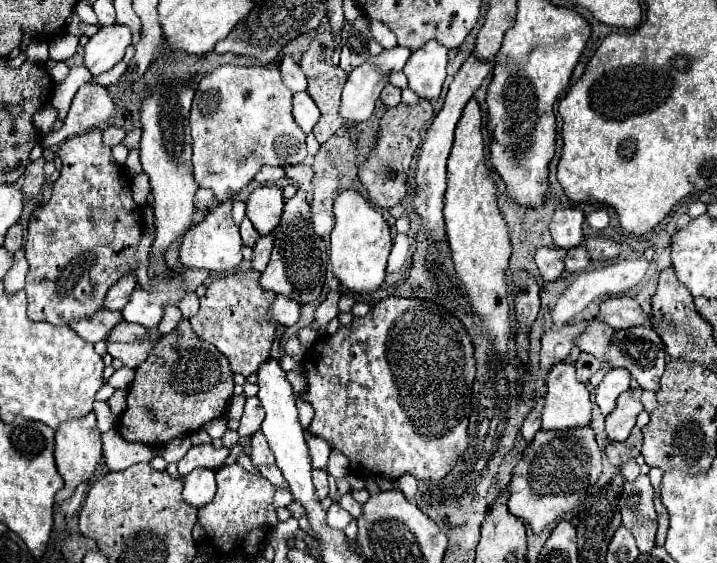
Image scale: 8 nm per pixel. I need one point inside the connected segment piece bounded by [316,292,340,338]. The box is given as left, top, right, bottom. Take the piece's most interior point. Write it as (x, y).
(328, 309)

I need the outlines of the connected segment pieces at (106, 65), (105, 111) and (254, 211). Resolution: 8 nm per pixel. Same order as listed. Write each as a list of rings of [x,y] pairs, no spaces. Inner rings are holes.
[[[120,24],[102,26],[84,46],[84,66],[92,76],[104,74],[114,68],[130,44],[130,30]]]
[[[96,82],[80,86],[76,92],[70,112],[64,120],[60,132],[50,132],[41,142],[42,148],[51,148],[62,144],[64,140],[76,134],[82,134],[90,128],[104,128],[114,114],[114,102],[108,90]]]
[[[278,186],[256,188],[246,202],[246,216],[252,220],[258,234],[268,234],[280,222],[284,208],[282,190]]]

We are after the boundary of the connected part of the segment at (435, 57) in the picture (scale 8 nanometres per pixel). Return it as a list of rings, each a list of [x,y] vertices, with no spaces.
[[[426,42],[420,50],[416,50],[408,58],[404,66],[408,86],[420,98],[436,100],[446,80],[446,64],[448,64],[448,50],[438,42]]]

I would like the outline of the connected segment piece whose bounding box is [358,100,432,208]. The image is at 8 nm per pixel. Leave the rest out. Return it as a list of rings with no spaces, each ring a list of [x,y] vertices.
[[[418,102],[414,106],[398,104],[394,108],[388,108],[386,114],[380,120],[378,128],[378,140],[366,162],[358,166],[358,178],[364,184],[368,192],[368,200],[378,208],[392,208],[404,200],[408,194],[408,180],[410,180],[410,166],[412,158],[420,146],[420,130],[426,124],[426,120],[432,118],[432,104],[430,102]]]

